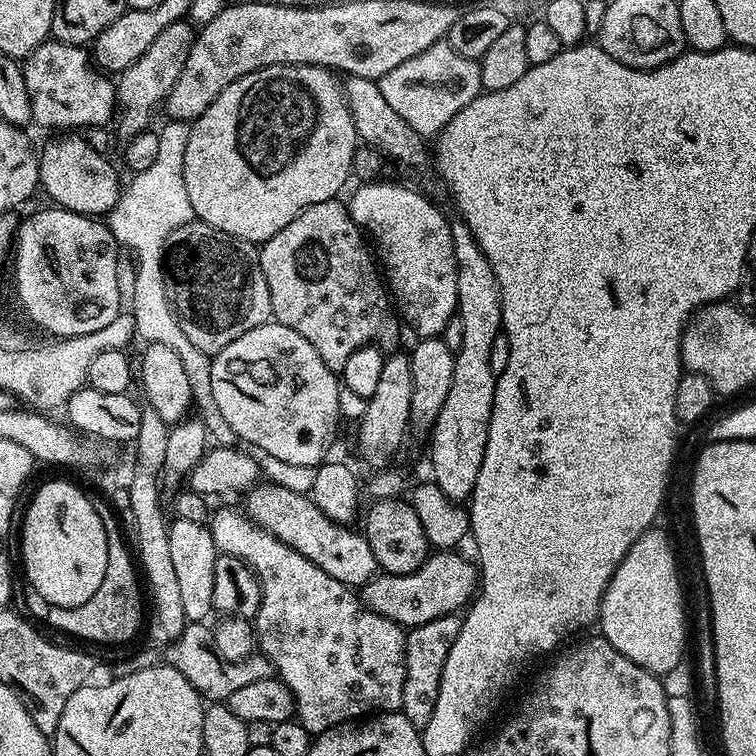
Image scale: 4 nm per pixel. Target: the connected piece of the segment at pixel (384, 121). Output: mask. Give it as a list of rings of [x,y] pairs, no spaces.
[[[349,76],[346,80],[346,99],[348,109],[354,118],[356,135],[365,145],[379,152],[381,157],[397,160],[404,168],[424,168],[429,167],[430,152],[424,149],[425,137],[420,136],[410,126],[410,122],[405,122],[398,118],[398,113],[392,109],[382,98],[382,90],[379,83],[370,78],[358,78]]]

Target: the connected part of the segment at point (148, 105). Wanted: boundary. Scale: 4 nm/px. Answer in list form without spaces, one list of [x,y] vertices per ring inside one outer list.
[[[187,19],[174,22],[154,38],[154,43],[124,72],[119,73],[116,87],[116,98],[119,104],[120,132],[127,138],[135,138],[142,132],[149,131],[152,115],[161,111],[168,95],[178,82],[178,74],[182,74],[182,66],[186,66],[186,58],[190,54],[190,46],[194,39],[194,28]]]

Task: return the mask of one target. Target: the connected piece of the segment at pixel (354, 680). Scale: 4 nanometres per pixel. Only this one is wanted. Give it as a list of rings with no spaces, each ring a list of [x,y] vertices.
[[[220,508],[211,513],[210,527],[214,534],[214,542],[217,549],[225,556],[233,556],[246,564],[251,572],[256,576],[256,581],[260,584],[260,605],[254,617],[254,640],[258,645],[259,655],[262,655],[271,662],[275,675],[290,690],[290,694],[296,703],[295,719],[299,720],[302,727],[310,733],[319,734],[321,732],[331,732],[340,724],[359,721],[373,714],[396,714],[400,712],[402,706],[402,686],[406,678],[406,658],[404,657],[405,629],[400,625],[390,622],[390,618],[382,618],[382,614],[374,614],[364,605],[363,600],[349,585],[338,582],[338,578],[330,578],[326,570],[314,566],[310,558],[298,554],[286,542],[279,540],[274,534],[270,534],[265,528],[260,528],[243,511],[236,508]]]

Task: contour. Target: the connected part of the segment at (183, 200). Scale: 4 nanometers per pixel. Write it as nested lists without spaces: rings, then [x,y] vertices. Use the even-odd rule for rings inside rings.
[[[172,120],[164,129],[159,129],[158,154],[148,169],[135,173],[132,181],[127,181],[120,200],[106,216],[109,230],[114,234],[121,249],[129,248],[136,259],[136,277],[132,280],[132,296],[136,299],[136,320],[140,323],[141,341],[158,346],[167,346],[182,358],[182,370],[190,378],[192,399],[214,400],[210,390],[210,370],[212,357],[207,356],[198,346],[193,346],[190,338],[176,321],[176,312],[168,301],[166,275],[166,249],[170,234],[178,226],[193,223],[190,197],[186,195],[186,142],[190,142],[190,127],[183,120]]]

